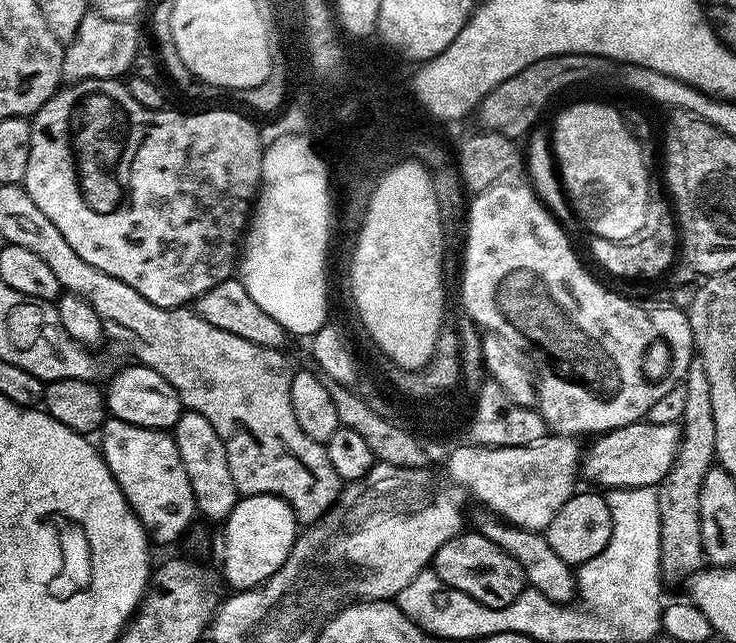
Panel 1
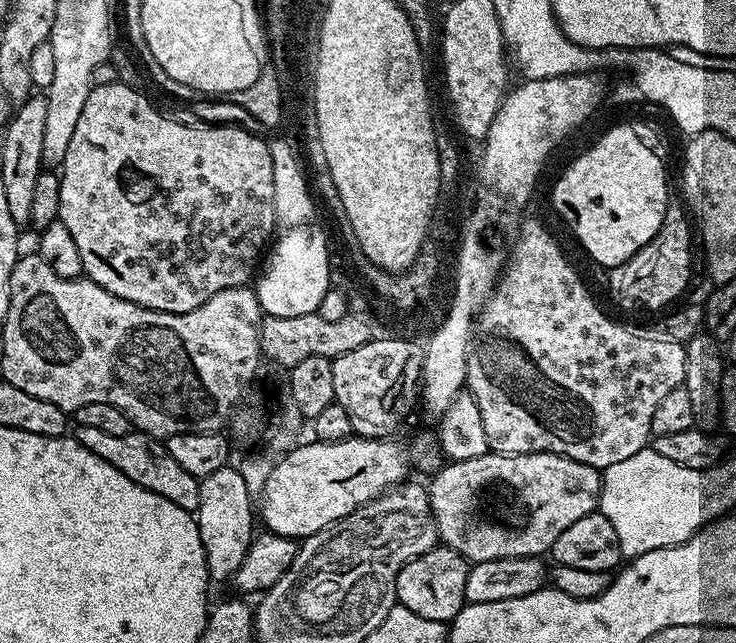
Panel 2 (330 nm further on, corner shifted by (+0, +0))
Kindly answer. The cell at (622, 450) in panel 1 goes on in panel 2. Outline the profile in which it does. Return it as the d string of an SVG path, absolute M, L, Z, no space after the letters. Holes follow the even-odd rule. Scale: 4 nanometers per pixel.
M490 450L482 458L445 463L431 480L428 506L436 523L439 543L477 564L490 562L492 558L543 557L554 546L554 538L558 538L566 526L597 511L602 472L594 466L586 466L586 462L574 462L574 458L566 458L562 454L531 452L505 456L502 452Z

